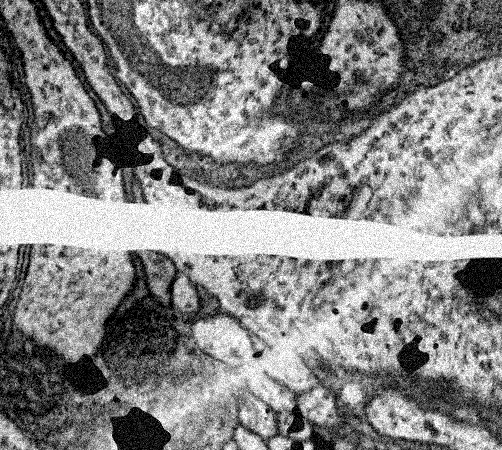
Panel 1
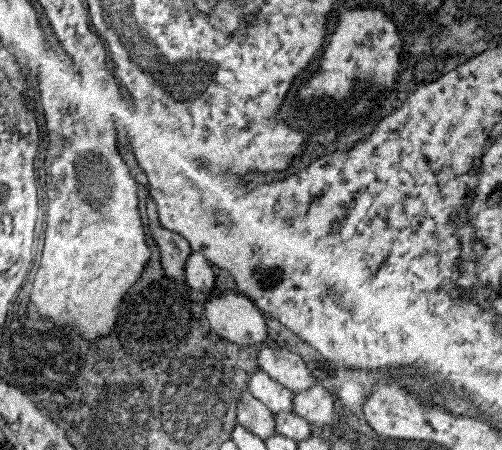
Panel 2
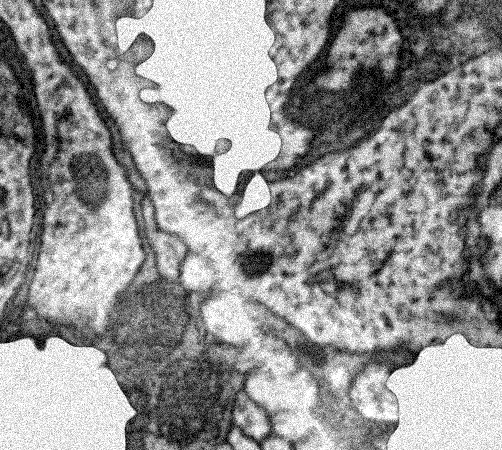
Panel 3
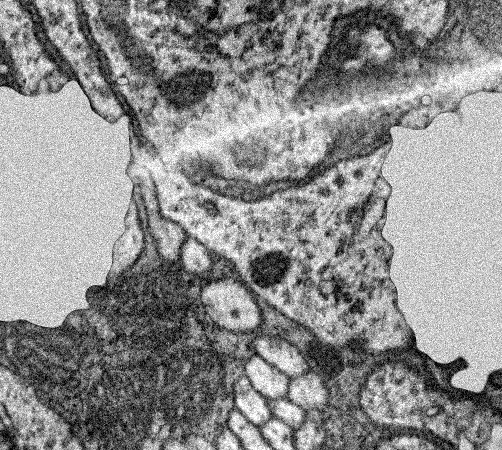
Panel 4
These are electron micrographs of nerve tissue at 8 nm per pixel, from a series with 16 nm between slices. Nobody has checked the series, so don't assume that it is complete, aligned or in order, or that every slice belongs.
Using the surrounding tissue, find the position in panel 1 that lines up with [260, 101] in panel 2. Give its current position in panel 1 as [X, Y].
[260, 95]

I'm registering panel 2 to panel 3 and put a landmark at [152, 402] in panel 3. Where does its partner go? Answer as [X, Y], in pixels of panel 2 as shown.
[156, 399]

